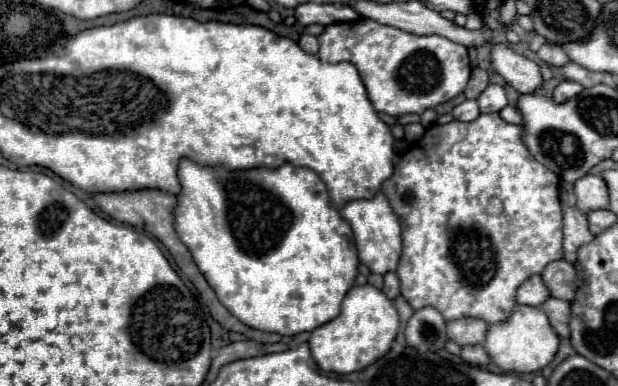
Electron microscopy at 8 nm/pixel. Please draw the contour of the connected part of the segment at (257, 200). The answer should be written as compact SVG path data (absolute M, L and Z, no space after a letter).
M182 159L178 167L182 193L178 195L176 233L190 249L198 269L218 295L220 303L244 325L296 335L314 331L318 325L338 317L342 297L358 275L358 251L348 221L330 205L326 185L316 173L302 167L228 171L224 167L200 167Z

